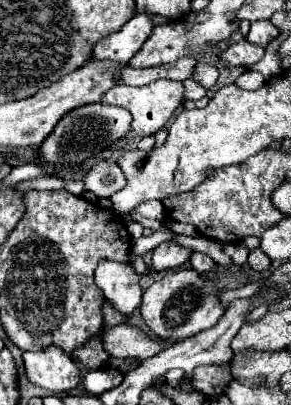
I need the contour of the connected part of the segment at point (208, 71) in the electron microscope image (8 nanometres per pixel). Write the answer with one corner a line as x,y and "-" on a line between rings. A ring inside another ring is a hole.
198,62
193,72
193,79
200,83
205,89
212,88
219,76
218,69
211,64

